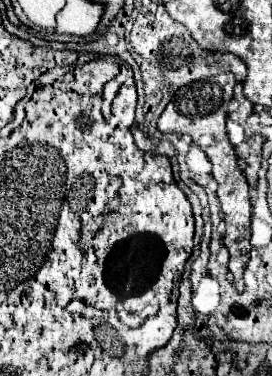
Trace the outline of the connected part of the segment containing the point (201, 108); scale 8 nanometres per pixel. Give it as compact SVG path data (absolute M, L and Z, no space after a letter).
M222 73L208 79L194 81L186 87L182 87L172 101L166 105L164 113L160 115L158 129L164 133L180 133L188 135L192 143L196 143L210 159L212 163L212 177L218 183L218 199L222 203L224 221L226 221L226 233L224 233L224 245L230 251L228 269L234 275L234 285L238 291L244 289L244 267L250 259L250 195L248 195L248 181L246 175L238 167L238 157L234 145L228 141L226 135L226 117L228 117L228 101L232 99L234 89L234 75Z

